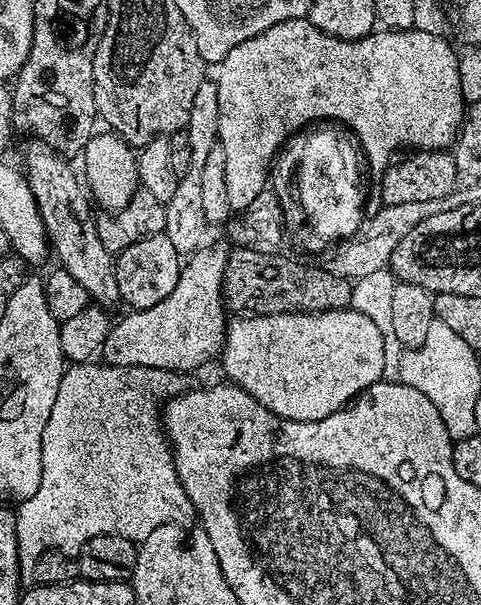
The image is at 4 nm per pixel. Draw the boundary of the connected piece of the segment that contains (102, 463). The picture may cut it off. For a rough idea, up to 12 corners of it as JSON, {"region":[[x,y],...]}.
{"region":[[67,365],[23,567],[195,521],[158,398],[187,375]]}

